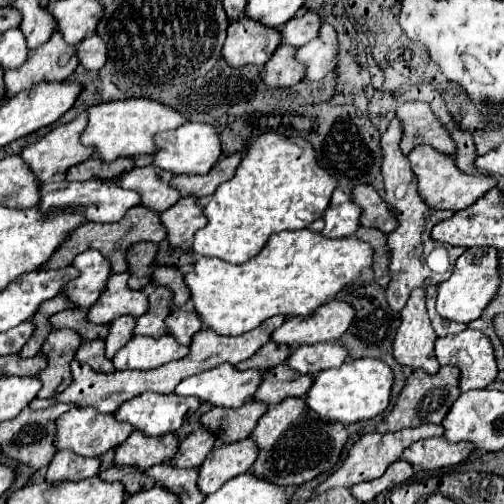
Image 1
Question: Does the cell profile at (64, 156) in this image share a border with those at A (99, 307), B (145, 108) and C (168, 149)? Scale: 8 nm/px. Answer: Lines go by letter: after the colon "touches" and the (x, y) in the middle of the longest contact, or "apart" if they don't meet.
A: apart
B: touches (83, 131)
C: apart

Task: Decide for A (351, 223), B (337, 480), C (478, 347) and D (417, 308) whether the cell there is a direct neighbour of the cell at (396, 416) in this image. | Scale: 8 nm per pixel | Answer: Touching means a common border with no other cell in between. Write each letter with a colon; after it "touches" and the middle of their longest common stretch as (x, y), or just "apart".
A: apart
B: touches (415, 427)
C: touches (459, 375)
D: touches (427, 371)

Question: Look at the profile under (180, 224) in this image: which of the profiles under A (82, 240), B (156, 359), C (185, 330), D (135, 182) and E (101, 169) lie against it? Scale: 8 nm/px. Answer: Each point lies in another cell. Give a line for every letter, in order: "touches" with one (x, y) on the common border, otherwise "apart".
A: touches (163, 226)
B: apart
C: apart
D: touches (171, 206)
E: apart

